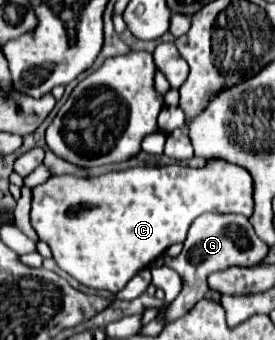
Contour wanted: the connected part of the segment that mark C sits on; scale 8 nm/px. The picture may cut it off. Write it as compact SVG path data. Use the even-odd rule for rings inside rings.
M206 160L206 166L202 168L190 168L190 166L180 166L180 164L168 164L168 166L142 166L142 168L128 168L128 170L120 170L120 172L108 172L108 174L102 174L102 176L96 176L96 178L76 178L76 176L50 176L44 184L32 188L32 210L30 210L30 216L32 216L32 226L34 230L38 232L40 240L46 242L50 248L52 248L52 254L54 254L54 260L56 264L68 272L72 278L76 278L80 284L88 286L88 288L94 288L94 290L106 290L106 292L112 292L112 294L118 294L126 284L128 280L140 272L142 268L148 268L158 256L162 256L166 252L166 248L174 242L184 242L186 238L186 232L190 228L190 224L204 212L218 212L218 214L228 214L228 212L236 212L236 214L246 214L250 216L252 214L252 208L254 208L254 202L252 202L252 176L246 168L242 166L236 166L232 162L226 162L226 160Z

